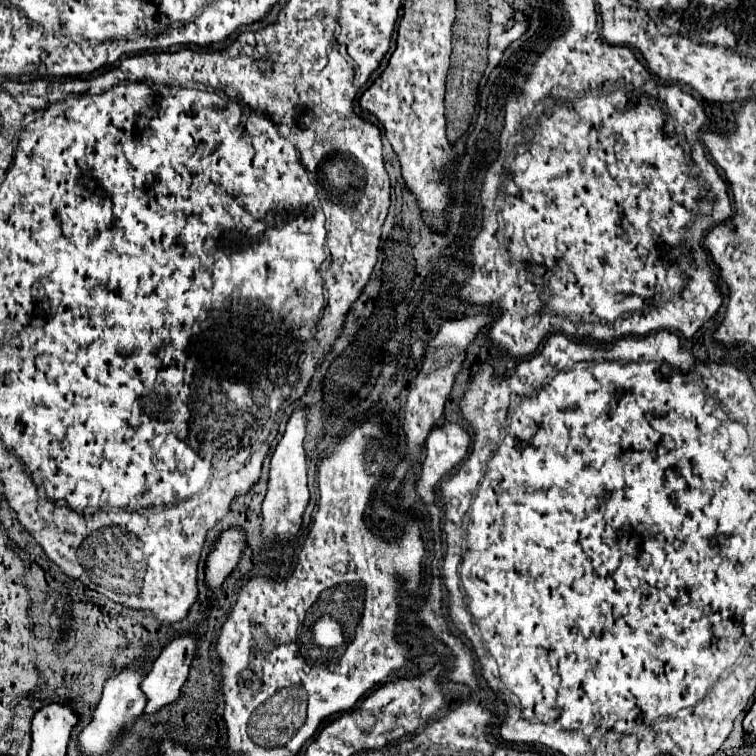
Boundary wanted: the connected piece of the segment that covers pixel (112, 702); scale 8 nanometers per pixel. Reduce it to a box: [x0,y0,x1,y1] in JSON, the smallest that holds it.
[78,657,154,755]

